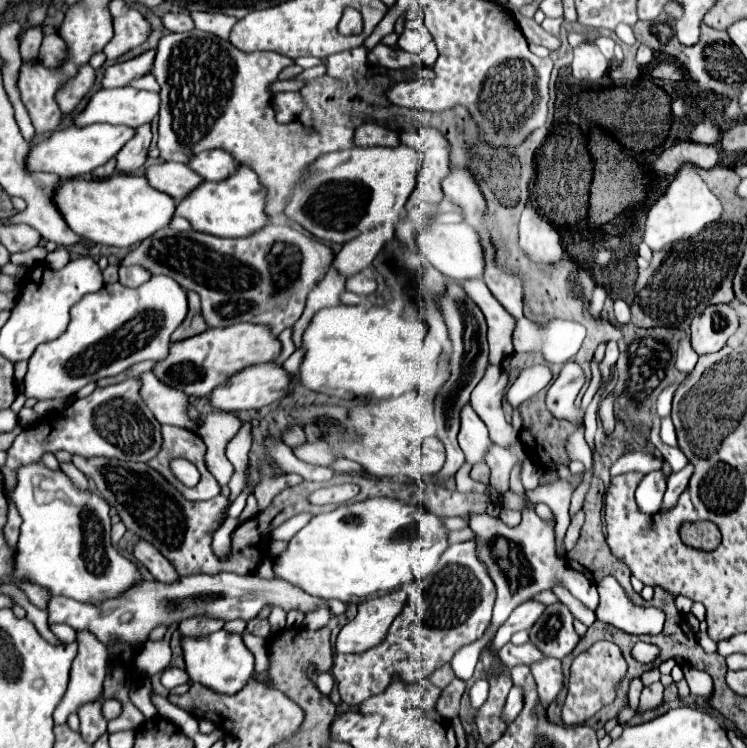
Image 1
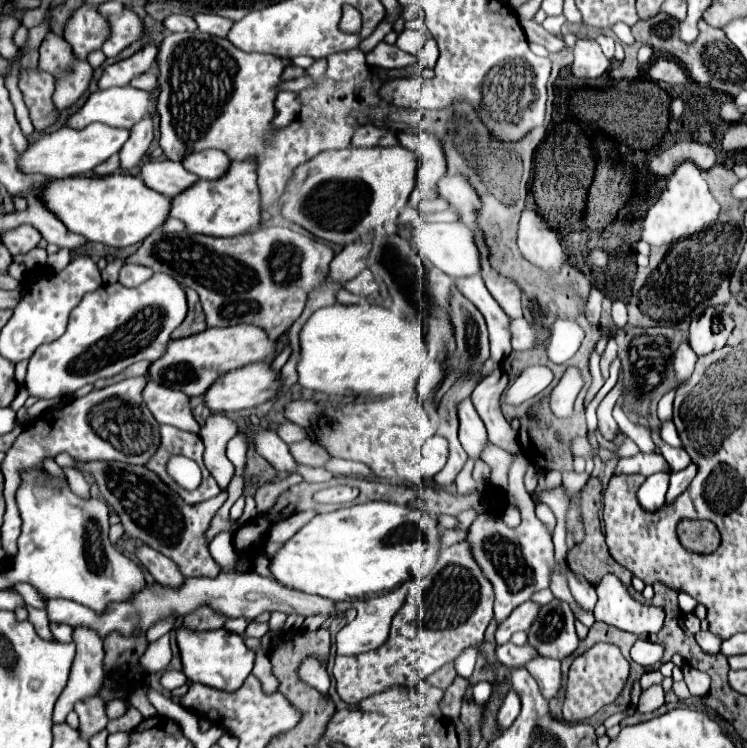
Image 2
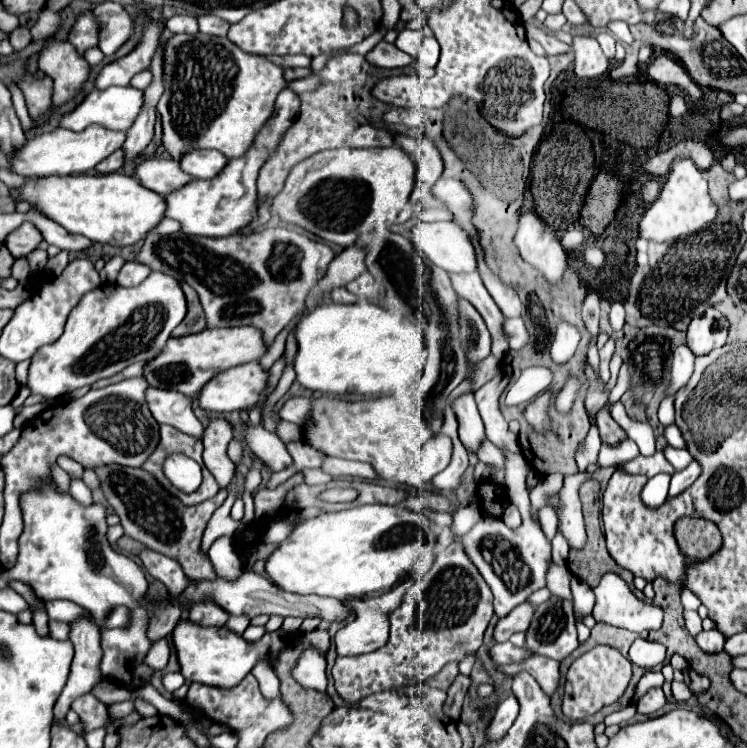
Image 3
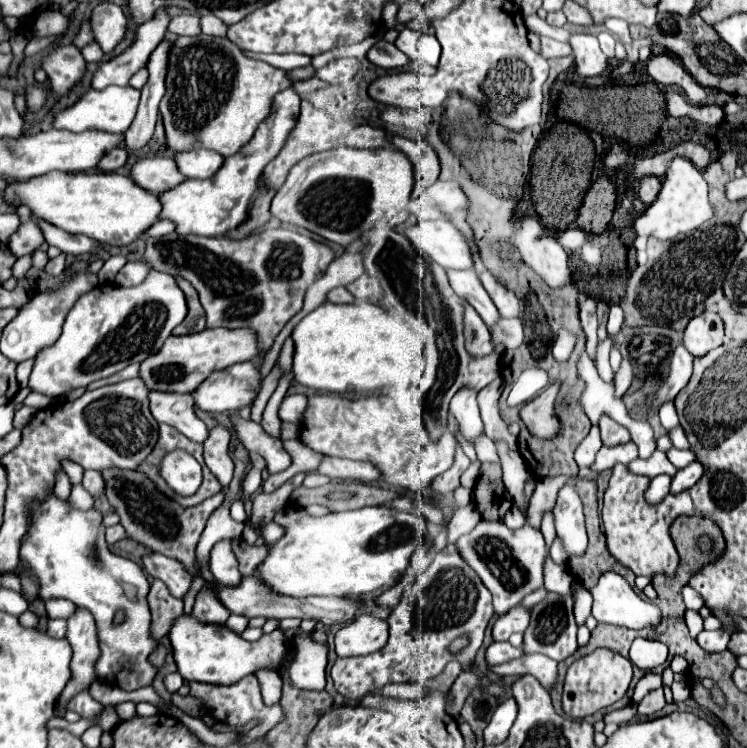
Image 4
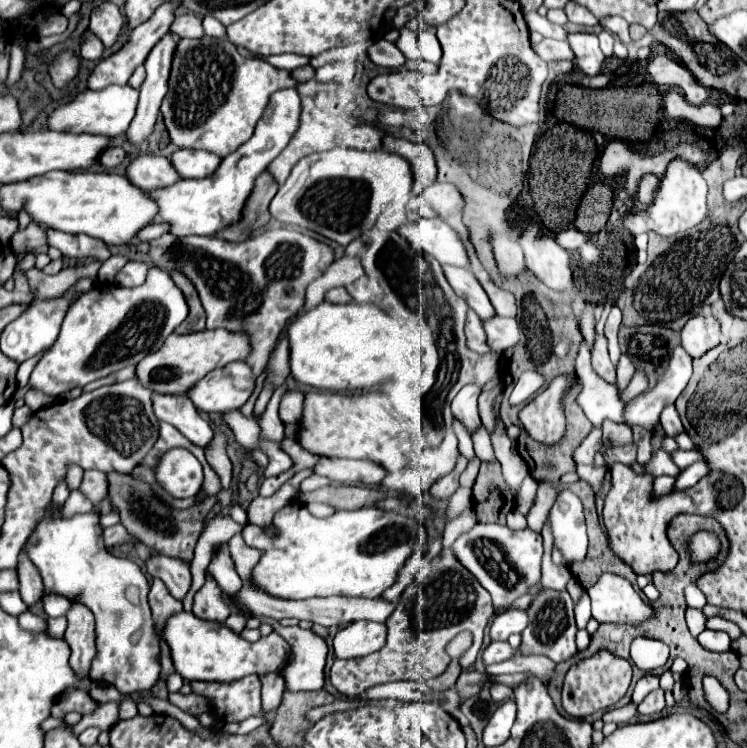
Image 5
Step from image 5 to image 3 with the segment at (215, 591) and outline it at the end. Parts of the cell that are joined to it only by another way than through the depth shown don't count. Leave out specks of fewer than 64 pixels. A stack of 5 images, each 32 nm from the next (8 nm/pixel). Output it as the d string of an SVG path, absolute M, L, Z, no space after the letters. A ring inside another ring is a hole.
M202 600L192 606L188 620L196 622L196 624L206 624L206 626L224 626L224 622L228 620L228 612L222 610L212 600Z

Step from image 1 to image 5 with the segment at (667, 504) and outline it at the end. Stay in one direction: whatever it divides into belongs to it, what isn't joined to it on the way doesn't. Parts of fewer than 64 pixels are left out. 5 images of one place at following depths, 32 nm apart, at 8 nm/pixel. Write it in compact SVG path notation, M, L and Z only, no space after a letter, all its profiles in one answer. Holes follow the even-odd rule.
M696 462L696 464L692 464L692 466L688 466L686 470L682 470L680 474L678 474L678 482L676 482L676 490L684 490L684 488L688 488L688 486L694 486L698 480L702 480L706 474L708 474L710 470L708 470L708 464L706 462Z

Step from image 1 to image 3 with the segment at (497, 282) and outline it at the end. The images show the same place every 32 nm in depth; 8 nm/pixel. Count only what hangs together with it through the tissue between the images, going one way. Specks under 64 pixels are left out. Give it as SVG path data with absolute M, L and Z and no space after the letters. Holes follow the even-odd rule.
M480 252L478 254L478 274L486 286L486 290L490 292L490 296L494 298L494 302L498 304L500 312L506 316L506 318L514 318L514 316L520 316L522 314L522 302L518 298L518 292L514 288L510 288L508 284L504 284L496 274L490 272L490 268L484 264L484 260L480 258Z

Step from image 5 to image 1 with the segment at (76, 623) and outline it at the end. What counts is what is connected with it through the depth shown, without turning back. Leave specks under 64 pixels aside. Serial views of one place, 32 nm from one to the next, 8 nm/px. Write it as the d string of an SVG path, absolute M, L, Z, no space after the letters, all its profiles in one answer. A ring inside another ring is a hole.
M78 630L76 642L78 654L72 662L70 682L64 700L60 700L54 710L56 724L66 724L66 718L72 712L78 712L80 704L92 702L102 696L102 682L108 670L108 650L92 632Z

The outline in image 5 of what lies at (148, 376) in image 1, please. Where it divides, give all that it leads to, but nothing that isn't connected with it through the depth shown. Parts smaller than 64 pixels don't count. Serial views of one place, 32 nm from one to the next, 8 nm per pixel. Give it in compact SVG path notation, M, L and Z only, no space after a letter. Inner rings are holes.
M154 394L154 412L158 420L176 426L192 444L206 448L214 440L214 428L200 418L198 410L186 396L160 396Z

